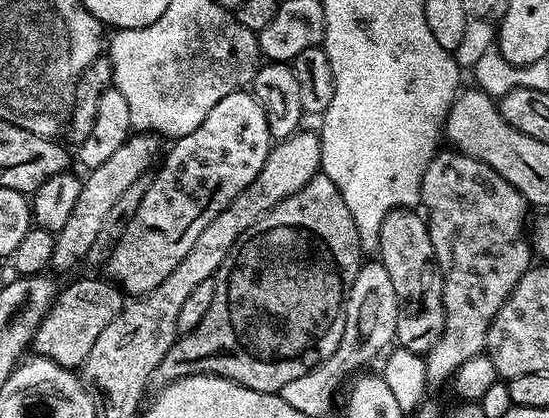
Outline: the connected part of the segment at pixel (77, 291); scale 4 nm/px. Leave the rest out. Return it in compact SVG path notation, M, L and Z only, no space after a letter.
M81 278L58 293L56 302L33 337L32 349L40 357L49 358L55 364L70 368L80 367L84 362L95 340L99 340L99 332L103 332L103 328L111 324L123 305L121 287L102 278Z

